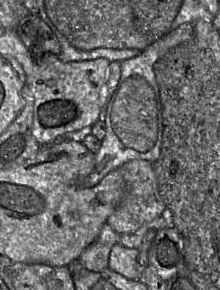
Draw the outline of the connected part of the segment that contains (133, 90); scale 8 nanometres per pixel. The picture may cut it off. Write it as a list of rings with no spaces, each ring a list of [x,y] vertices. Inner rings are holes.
[[[157,41],[138,56],[121,61],[121,78],[110,100],[103,108],[106,134],[95,154],[95,168],[79,181],[79,187],[96,186],[108,173],[133,160],[157,161],[163,136],[162,105],[154,64],[159,60]]]

